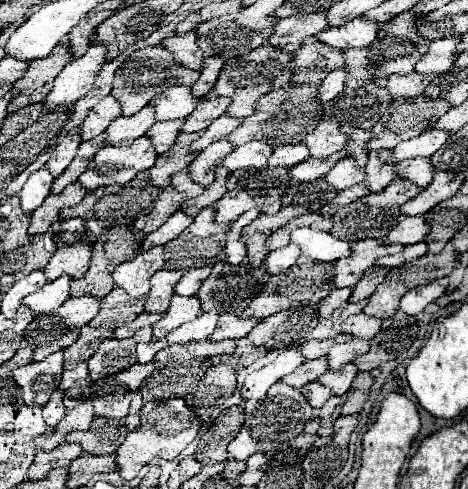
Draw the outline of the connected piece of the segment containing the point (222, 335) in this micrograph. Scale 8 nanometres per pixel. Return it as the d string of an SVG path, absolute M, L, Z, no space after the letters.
M222 313L216 331L210 335L210 341L218 343L218 341L222 341L222 339L242 339L242 337L246 337L258 323L260 323L260 319L254 319L254 317L242 319L242 317L238 317L238 315L234 315L234 313Z

